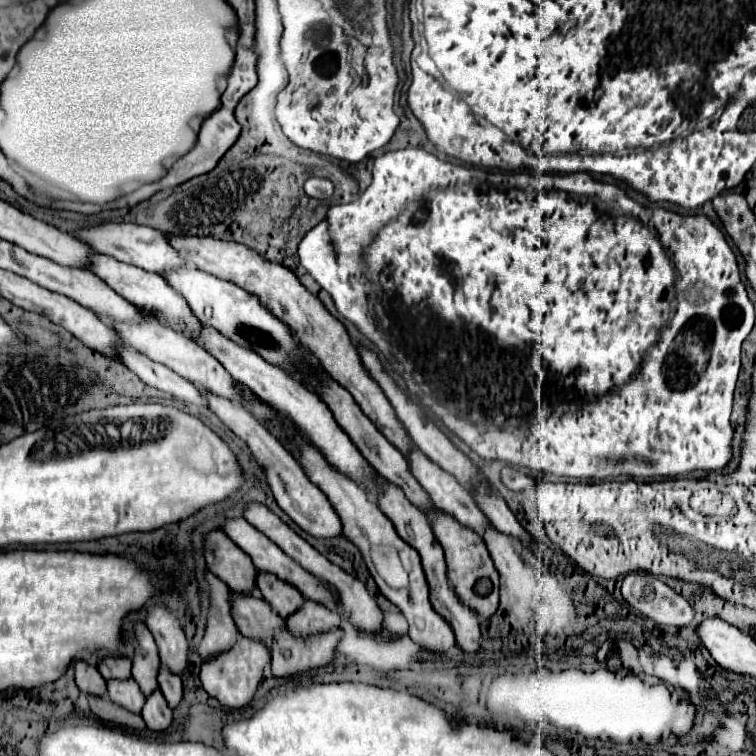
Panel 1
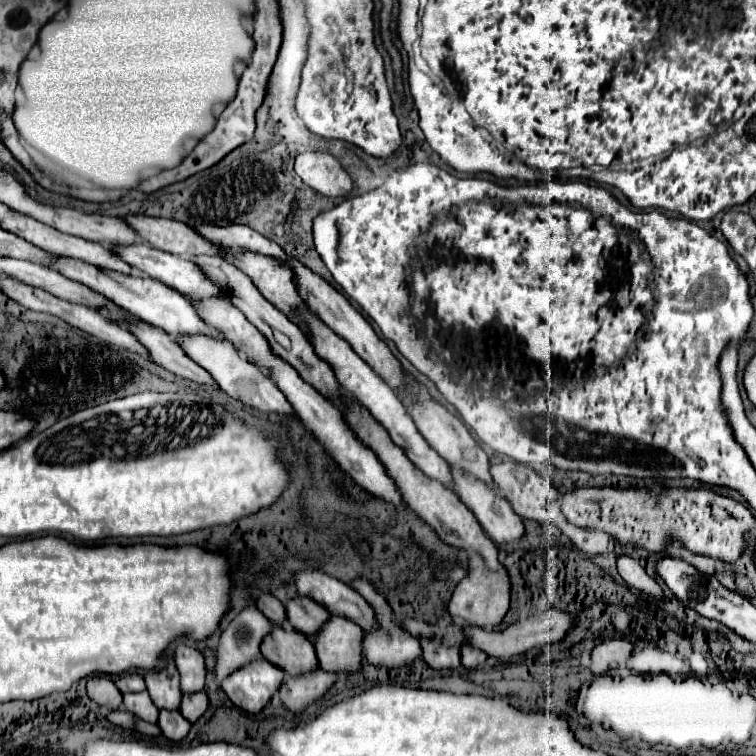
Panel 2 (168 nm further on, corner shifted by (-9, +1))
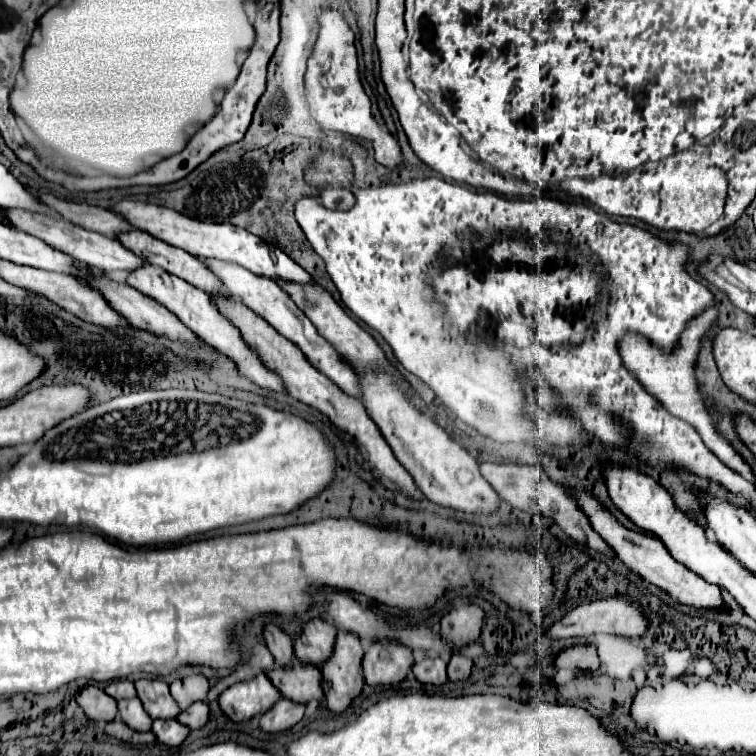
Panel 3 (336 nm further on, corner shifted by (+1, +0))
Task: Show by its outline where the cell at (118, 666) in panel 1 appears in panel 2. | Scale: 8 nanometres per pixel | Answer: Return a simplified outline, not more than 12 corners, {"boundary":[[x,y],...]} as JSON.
{"boundary":[[139,673],[115,675],[121,693],[143,691],[145,681]]}

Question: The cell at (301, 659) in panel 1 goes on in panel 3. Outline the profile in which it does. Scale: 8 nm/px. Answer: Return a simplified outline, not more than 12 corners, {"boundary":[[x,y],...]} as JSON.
{"boundary":[[281,698],[261,716],[269,734],[289,730],[303,718],[305,704]]}

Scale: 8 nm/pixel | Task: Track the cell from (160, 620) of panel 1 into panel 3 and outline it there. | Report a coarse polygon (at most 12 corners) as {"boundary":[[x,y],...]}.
{"boundary":[[189,674],[171,684],[171,696],[181,710],[207,700],[209,682]]}

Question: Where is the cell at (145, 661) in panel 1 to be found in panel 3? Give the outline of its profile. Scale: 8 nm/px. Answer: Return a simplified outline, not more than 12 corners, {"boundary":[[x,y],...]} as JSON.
{"boundary":[[137,680],[137,696],[155,718],[177,718],[177,702],[163,680]]}

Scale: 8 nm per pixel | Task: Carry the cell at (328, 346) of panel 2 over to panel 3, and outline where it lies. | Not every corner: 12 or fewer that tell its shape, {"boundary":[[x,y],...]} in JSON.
{"boundary":[[199,258],[345,394],[359,396],[341,354],[273,280]]}

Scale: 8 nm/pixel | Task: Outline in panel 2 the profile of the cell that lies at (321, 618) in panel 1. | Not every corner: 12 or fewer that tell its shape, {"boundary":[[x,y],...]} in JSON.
{"boundary":[[331,615],[311,635],[319,667],[357,671],[363,629]]}

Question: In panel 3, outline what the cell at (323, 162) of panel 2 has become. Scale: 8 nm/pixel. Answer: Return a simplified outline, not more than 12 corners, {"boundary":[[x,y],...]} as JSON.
{"boundary":[[323,190],[321,202],[333,210],[349,210],[349,190]]}

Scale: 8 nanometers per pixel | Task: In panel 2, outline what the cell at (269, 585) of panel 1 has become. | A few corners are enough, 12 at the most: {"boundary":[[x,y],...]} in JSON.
{"boundary":[[299,595],[287,599],[287,623],[315,633],[331,613]]}

